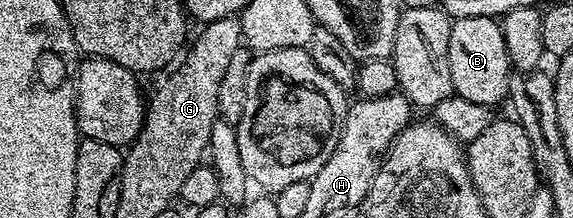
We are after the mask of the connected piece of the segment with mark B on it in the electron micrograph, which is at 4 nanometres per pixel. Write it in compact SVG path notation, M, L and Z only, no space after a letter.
M488 17L453 20L448 37L448 69L452 72L455 95L464 97L464 101L476 101L476 105L497 108L497 103L509 96L512 78L501 22Z

